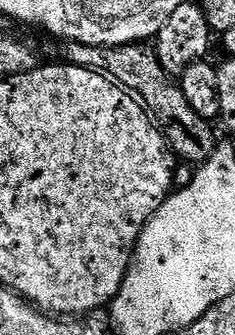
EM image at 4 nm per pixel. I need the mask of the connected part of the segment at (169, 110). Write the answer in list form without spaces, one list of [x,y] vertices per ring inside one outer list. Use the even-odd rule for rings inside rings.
[[[70,41],[61,44],[60,53],[65,62],[69,65],[77,65],[83,69],[95,69],[96,72],[102,74],[107,81],[113,81],[122,92],[128,93],[133,99],[144,108],[145,113],[152,120],[156,130],[164,137],[164,143],[169,150],[181,162],[184,163],[203,163],[210,159],[210,155],[216,150],[218,138],[212,130],[213,122],[207,117],[198,115],[194,111],[194,107],[190,107],[190,103],[186,103],[186,95],[182,95],[179,84],[165,73],[156,58],[155,52],[151,48],[145,47],[143,44],[135,45],[83,45],[77,41]]]

